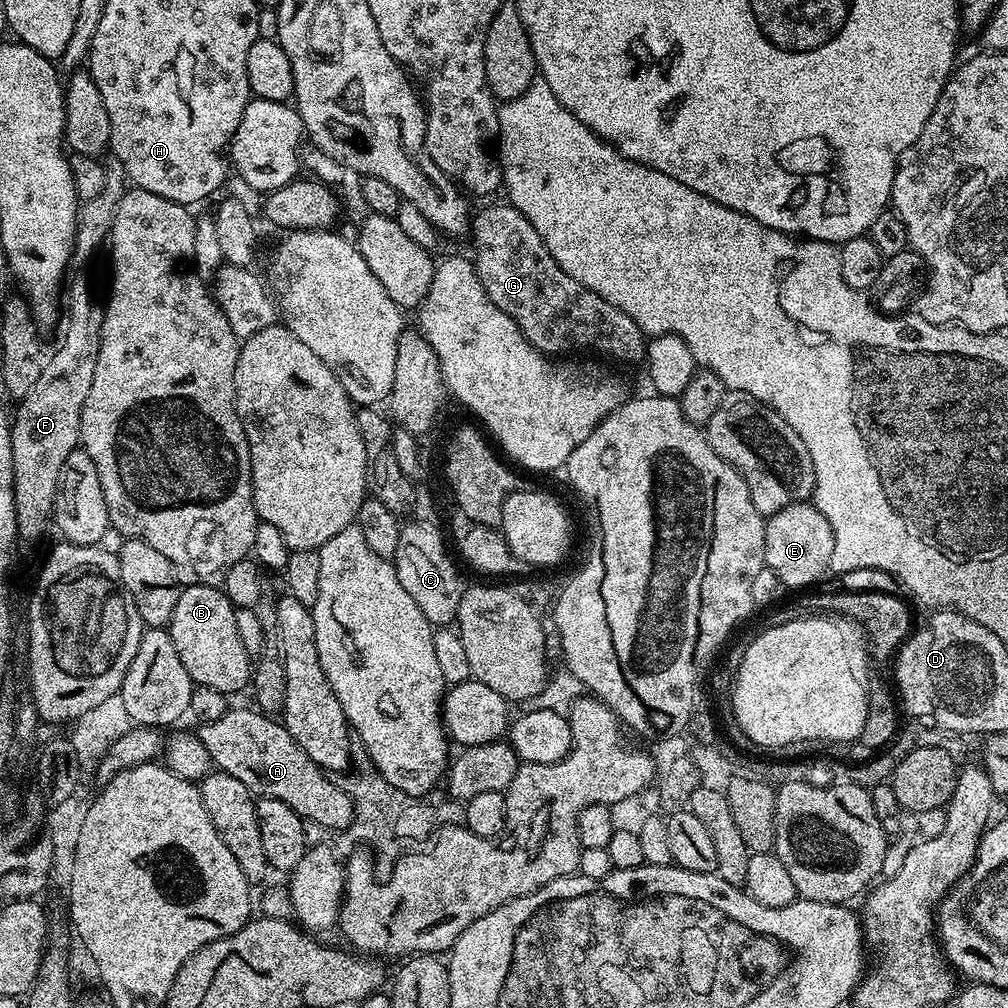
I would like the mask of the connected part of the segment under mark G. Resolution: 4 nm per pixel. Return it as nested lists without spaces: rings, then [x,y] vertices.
[[[501,202],[484,208],[470,220],[470,241],[476,247],[474,263],[490,302],[498,306],[522,330],[539,352],[549,358],[559,352],[597,352],[608,360],[636,364],[645,359],[646,337],[618,306],[610,306],[582,282],[574,282],[566,270],[554,262],[546,242],[513,204]]]

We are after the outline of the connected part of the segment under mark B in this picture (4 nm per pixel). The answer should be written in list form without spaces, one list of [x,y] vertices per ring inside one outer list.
[[[210,584],[181,587],[178,606],[174,606],[172,621],[166,627],[193,685],[225,694],[249,687],[254,664],[246,646],[242,646],[242,638],[238,638],[236,609],[219,587]]]

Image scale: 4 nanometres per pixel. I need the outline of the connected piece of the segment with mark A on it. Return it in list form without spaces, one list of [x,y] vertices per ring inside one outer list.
[[[251,707],[235,708],[224,712],[222,718],[199,725],[200,741],[206,750],[210,750],[213,765],[219,771],[238,778],[238,782],[257,797],[269,796],[278,802],[286,802],[286,806],[290,806],[290,810],[297,812],[300,819],[309,825],[333,828],[336,832],[343,828],[344,831],[351,829],[355,817],[353,797],[347,796],[332,781],[335,779],[309,758],[306,750],[292,740],[283,723]]]

